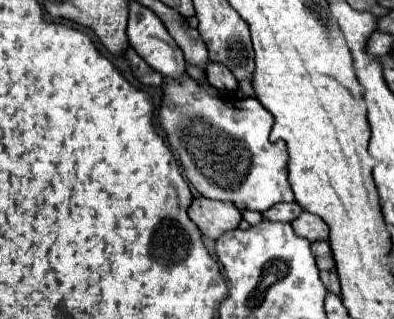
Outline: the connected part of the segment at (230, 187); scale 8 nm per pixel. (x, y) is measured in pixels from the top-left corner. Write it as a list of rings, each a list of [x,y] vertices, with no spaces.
[[[185,76],[181,82],[167,80],[163,90],[163,102],[159,110],[161,126],[165,128],[167,140],[181,162],[187,180],[195,186],[195,190],[213,200],[233,202],[239,210],[255,210],[267,212],[273,204],[293,202],[293,190],[287,182],[287,146],[285,142],[271,142],[269,130],[273,126],[273,116],[259,104],[255,98],[245,100],[221,100],[217,90],[203,84],[199,86],[195,80]]]

